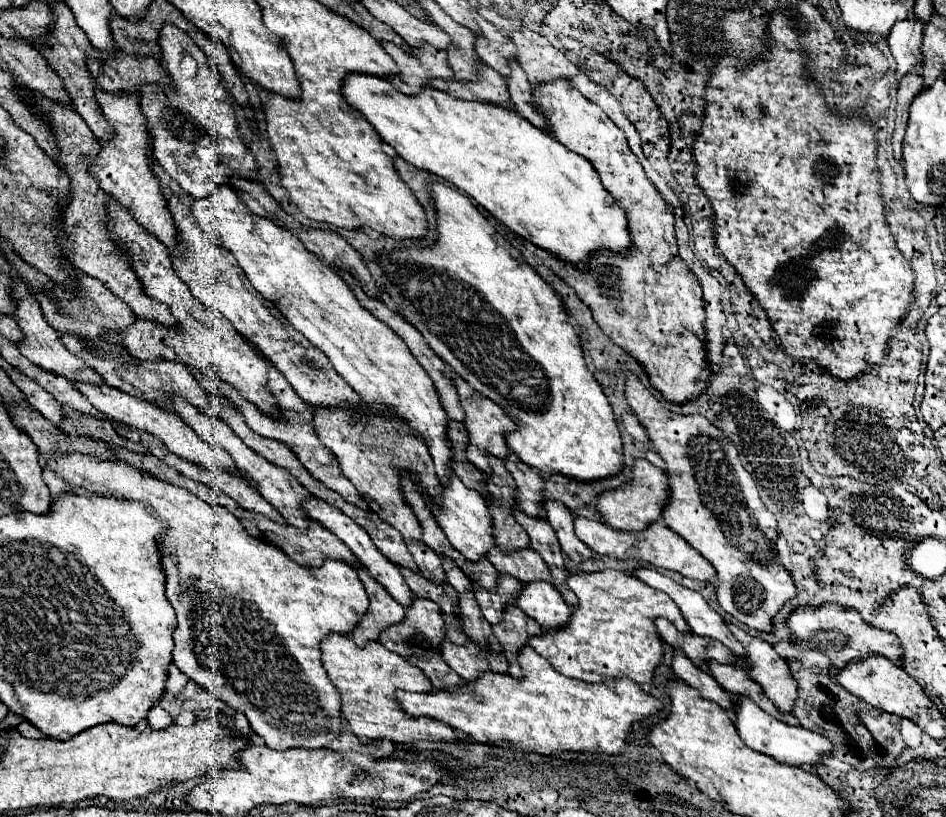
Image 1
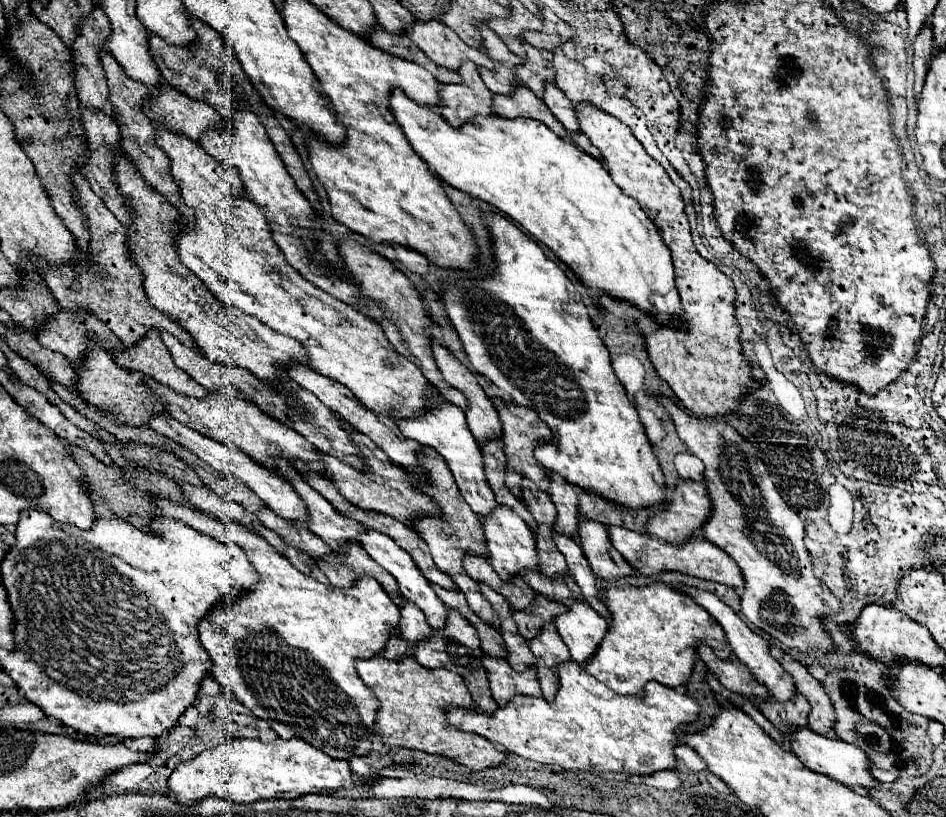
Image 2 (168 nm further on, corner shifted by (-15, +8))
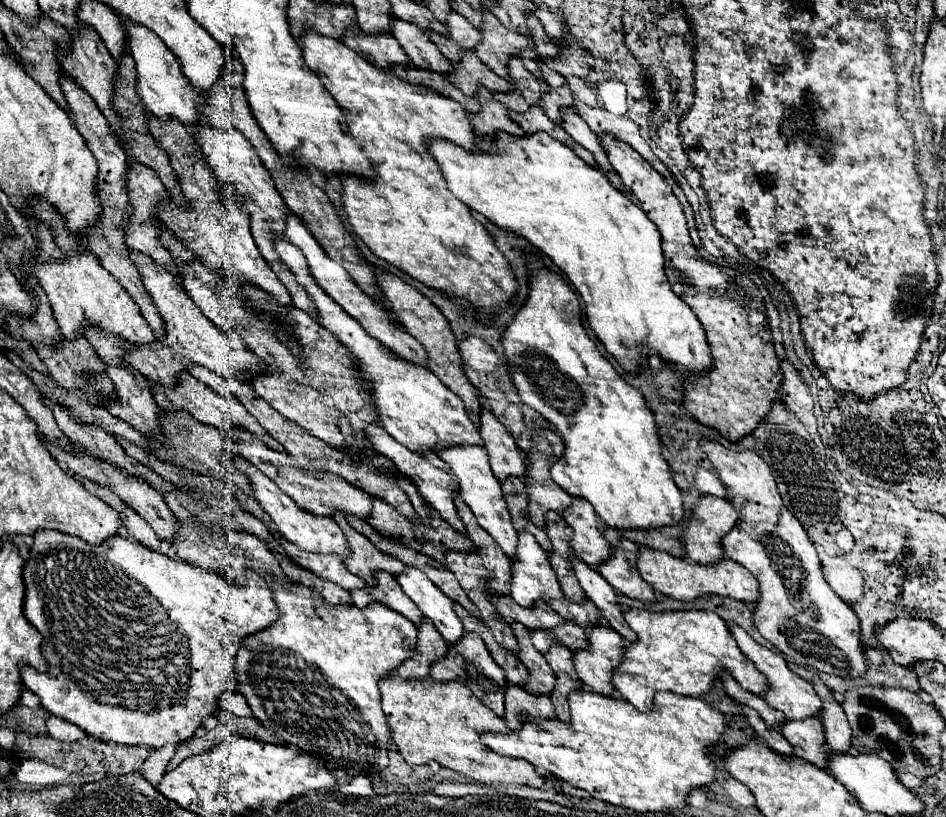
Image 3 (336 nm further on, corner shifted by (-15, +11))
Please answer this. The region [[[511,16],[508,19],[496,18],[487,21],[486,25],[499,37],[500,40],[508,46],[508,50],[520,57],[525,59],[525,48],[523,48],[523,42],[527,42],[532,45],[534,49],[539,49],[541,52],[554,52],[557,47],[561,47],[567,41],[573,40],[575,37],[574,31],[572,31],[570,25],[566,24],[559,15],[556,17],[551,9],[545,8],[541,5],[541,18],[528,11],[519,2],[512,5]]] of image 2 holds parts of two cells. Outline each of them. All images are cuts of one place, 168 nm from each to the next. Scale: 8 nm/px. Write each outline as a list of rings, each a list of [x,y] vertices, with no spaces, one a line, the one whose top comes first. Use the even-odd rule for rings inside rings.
[[[519,2],[512,5],[510,10],[511,16],[508,19],[496,18],[487,21],[486,25],[508,46],[512,54],[525,59],[523,33],[543,31],[543,21]]]
[[[541,5],[541,18],[543,31],[523,33],[523,42],[532,45],[534,49],[539,49],[541,52],[554,52],[557,47],[561,47],[575,37],[570,25],[566,24],[560,15],[556,17],[551,9],[543,5]]]

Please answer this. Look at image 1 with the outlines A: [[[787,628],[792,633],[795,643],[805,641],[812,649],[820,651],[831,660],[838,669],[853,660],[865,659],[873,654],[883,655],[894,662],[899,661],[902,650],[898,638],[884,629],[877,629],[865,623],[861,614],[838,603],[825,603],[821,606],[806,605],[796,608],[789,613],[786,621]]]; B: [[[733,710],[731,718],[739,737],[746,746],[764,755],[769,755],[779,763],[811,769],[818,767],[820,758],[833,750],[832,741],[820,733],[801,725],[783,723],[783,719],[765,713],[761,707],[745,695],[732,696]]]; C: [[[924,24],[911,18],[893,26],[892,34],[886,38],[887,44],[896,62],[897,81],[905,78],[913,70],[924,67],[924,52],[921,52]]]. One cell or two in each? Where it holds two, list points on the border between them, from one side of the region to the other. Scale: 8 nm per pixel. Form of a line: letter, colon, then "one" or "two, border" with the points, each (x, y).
A: one
B: one
C: one

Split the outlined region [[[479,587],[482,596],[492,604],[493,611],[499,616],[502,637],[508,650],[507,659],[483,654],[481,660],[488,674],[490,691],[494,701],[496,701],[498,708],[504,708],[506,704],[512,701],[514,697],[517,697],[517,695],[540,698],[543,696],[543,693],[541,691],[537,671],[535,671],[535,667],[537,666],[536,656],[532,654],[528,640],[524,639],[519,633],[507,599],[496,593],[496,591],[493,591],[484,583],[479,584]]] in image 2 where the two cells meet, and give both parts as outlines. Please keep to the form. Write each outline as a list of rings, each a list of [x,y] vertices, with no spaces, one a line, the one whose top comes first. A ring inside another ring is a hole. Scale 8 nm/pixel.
[[[484,583],[479,584],[479,587],[482,596],[492,604],[493,611],[499,616],[502,637],[508,650],[507,661],[510,667],[517,672],[535,668],[537,666],[536,656],[532,654],[528,640],[524,639],[519,633],[507,599]]]
[[[483,654],[482,663],[488,674],[491,695],[498,708],[506,707],[517,695],[540,698],[543,696],[535,668],[517,672],[507,659]]]

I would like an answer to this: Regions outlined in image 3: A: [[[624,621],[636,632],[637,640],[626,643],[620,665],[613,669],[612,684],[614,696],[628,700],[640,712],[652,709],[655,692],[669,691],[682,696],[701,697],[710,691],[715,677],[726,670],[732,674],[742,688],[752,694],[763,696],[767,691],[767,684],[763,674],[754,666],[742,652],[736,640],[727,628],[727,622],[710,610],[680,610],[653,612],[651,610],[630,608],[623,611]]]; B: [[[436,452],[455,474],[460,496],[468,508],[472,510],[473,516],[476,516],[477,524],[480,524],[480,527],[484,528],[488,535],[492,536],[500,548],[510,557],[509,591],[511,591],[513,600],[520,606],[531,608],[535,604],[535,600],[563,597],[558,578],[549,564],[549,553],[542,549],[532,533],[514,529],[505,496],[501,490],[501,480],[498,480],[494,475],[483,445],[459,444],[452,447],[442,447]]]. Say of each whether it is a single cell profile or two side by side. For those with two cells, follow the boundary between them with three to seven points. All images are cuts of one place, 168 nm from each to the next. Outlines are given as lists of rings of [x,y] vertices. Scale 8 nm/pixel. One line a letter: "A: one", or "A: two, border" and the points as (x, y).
A: one
B: two, border (517, 531), (516, 548), (512, 559)

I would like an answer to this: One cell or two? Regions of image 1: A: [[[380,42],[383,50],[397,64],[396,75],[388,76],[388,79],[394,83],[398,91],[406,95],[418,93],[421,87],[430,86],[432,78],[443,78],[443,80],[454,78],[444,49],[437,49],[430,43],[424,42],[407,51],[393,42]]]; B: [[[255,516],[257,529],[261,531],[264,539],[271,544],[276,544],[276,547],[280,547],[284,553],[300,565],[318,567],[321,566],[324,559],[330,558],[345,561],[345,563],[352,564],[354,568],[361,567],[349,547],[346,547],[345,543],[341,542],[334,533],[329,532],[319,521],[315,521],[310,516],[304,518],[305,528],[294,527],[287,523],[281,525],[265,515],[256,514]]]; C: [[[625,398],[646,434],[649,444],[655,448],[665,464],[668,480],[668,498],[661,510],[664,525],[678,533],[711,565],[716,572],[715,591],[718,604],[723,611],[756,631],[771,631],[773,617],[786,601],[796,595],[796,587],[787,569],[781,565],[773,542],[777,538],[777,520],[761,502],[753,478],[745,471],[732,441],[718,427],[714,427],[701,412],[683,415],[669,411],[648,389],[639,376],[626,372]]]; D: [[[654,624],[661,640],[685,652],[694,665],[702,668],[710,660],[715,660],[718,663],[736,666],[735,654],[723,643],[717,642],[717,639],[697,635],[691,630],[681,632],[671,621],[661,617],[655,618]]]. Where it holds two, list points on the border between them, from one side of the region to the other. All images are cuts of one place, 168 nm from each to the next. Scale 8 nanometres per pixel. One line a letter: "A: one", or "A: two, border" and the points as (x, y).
A: one
B: one
C: one
D: one

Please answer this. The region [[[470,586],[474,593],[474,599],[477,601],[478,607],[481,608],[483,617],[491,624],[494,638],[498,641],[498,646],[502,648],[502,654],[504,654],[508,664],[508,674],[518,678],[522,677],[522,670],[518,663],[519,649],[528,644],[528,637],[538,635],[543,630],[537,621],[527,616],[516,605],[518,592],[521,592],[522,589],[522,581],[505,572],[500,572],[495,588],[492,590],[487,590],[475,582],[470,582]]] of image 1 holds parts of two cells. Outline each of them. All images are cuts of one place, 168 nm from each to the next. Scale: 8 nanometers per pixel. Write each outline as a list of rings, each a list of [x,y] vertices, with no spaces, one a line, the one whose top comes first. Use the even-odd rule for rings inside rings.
[[[500,572],[495,588],[492,590],[487,590],[475,582],[470,582],[470,586],[483,617],[490,624],[494,624],[502,621],[502,611],[506,604],[516,604],[518,592],[522,589],[522,581]]]
[[[506,604],[502,611],[502,621],[491,624],[491,627],[508,664],[508,674],[522,677],[522,670],[518,663],[519,649],[528,644],[528,637],[538,635],[543,628],[516,604]]]

